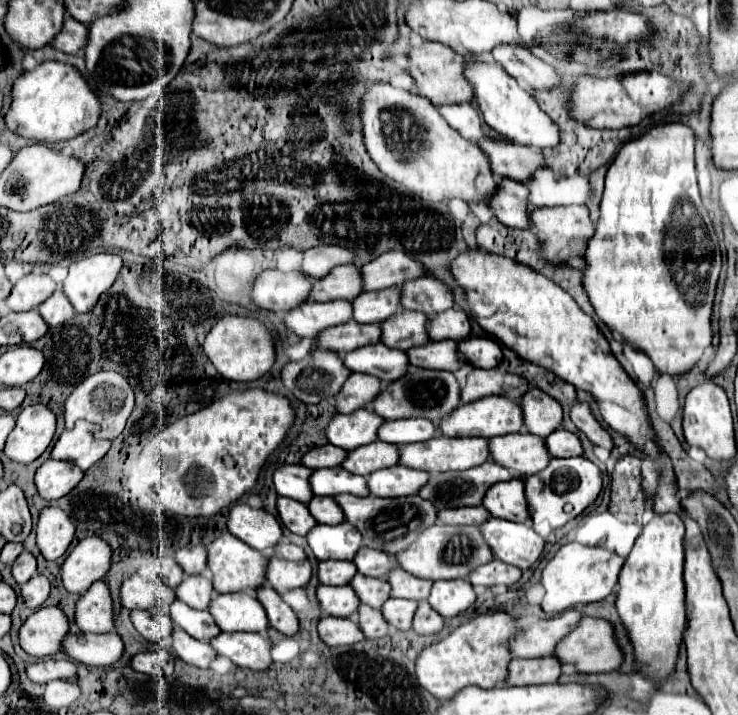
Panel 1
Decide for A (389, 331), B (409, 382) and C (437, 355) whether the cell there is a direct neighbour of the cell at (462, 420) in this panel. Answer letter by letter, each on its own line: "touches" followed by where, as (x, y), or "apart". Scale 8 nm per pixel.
A: apart
B: touches (447, 414)
C: apart

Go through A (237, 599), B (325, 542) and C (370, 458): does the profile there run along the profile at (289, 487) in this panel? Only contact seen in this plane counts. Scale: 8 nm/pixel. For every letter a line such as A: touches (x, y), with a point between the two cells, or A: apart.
A: apart
B: apart
C: apart

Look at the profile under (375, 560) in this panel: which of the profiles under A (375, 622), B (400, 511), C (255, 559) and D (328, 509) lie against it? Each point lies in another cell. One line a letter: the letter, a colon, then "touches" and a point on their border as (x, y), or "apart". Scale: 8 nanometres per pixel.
A: apart
B: touches (378, 550)
C: apart
D: apart

